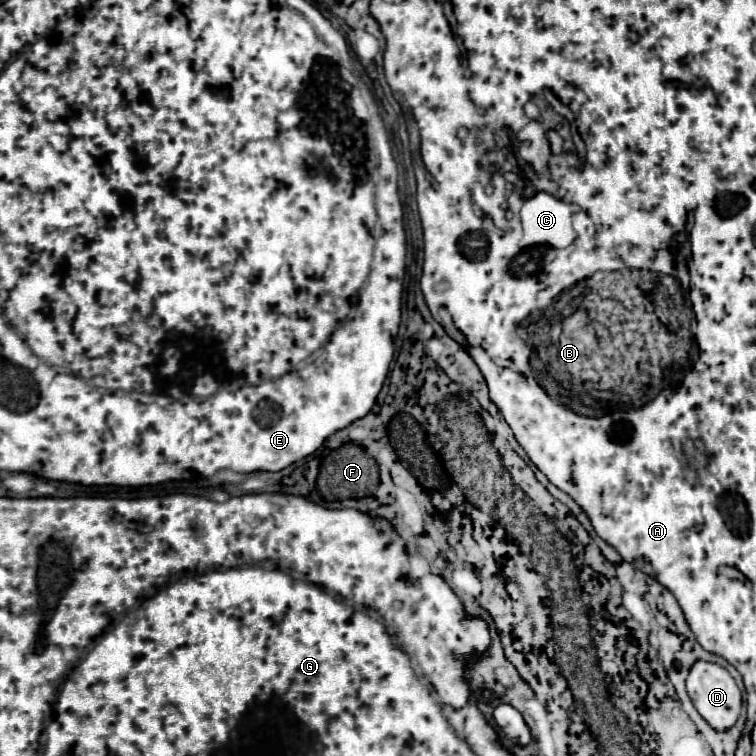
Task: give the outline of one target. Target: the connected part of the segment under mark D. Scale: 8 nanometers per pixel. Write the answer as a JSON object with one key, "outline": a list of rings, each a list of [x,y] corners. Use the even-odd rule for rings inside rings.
{"outline":[[[695,661],[695,665],[689,671],[687,677],[687,693],[695,705],[695,709],[701,713],[701,717],[717,731],[725,731],[735,725],[739,711],[741,711],[741,691],[735,683],[735,679],[729,675],[727,669],[723,669],[717,663],[707,661]]]}

